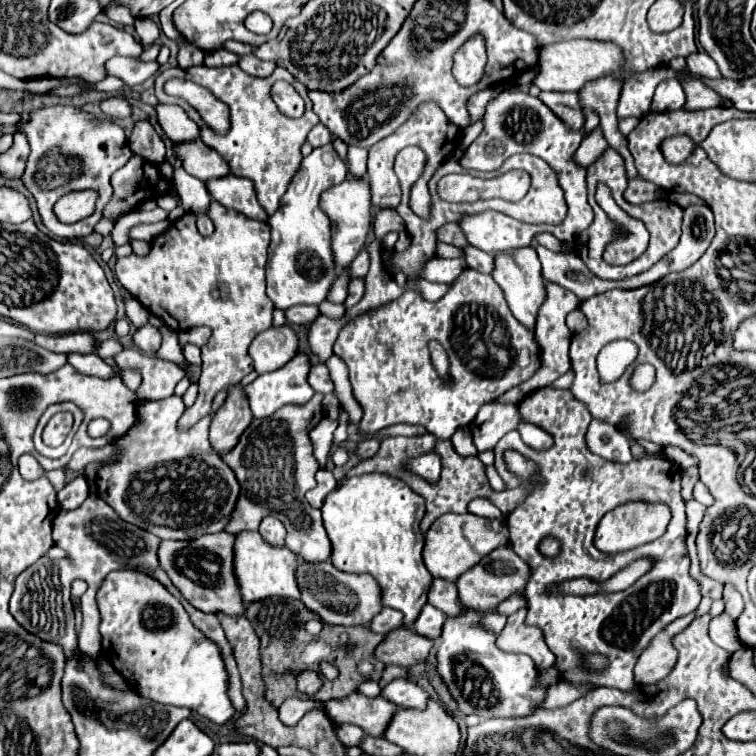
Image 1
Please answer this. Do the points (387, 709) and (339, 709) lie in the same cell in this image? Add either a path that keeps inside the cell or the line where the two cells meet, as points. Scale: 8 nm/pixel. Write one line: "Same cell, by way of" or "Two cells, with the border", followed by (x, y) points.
Same cell, by way of (363, 715)

